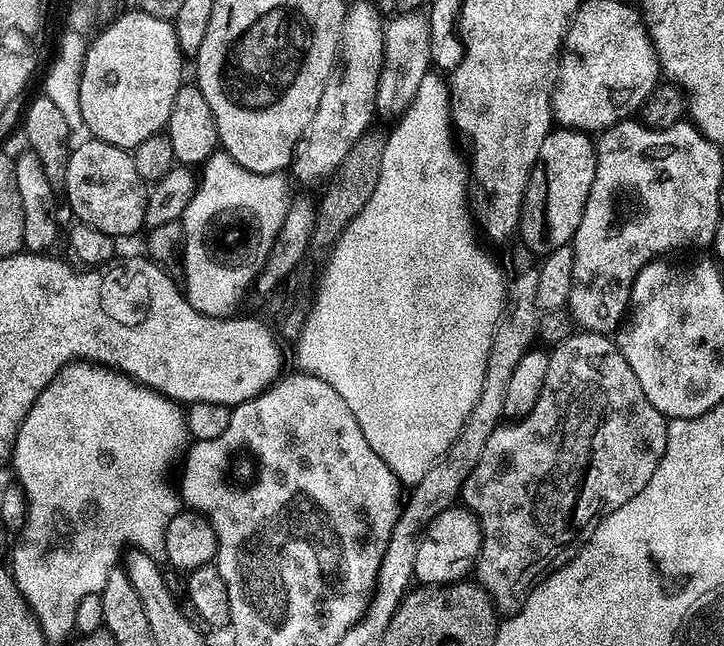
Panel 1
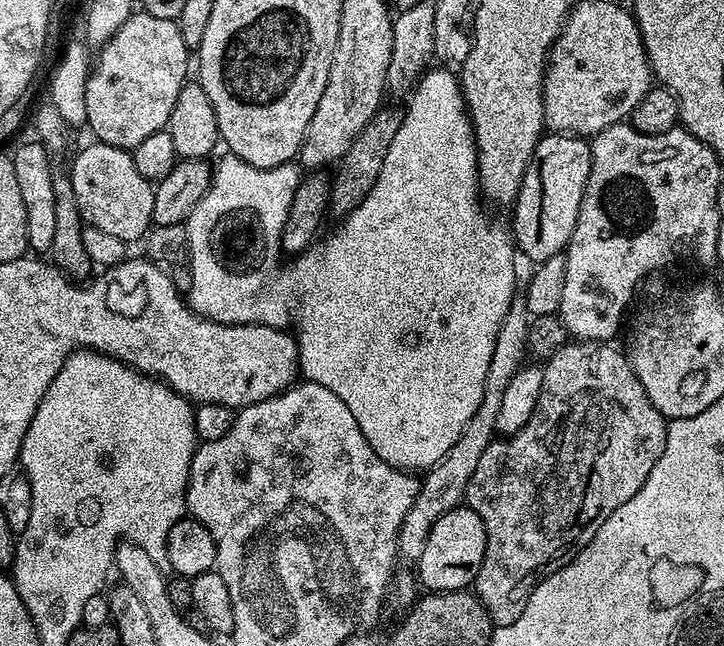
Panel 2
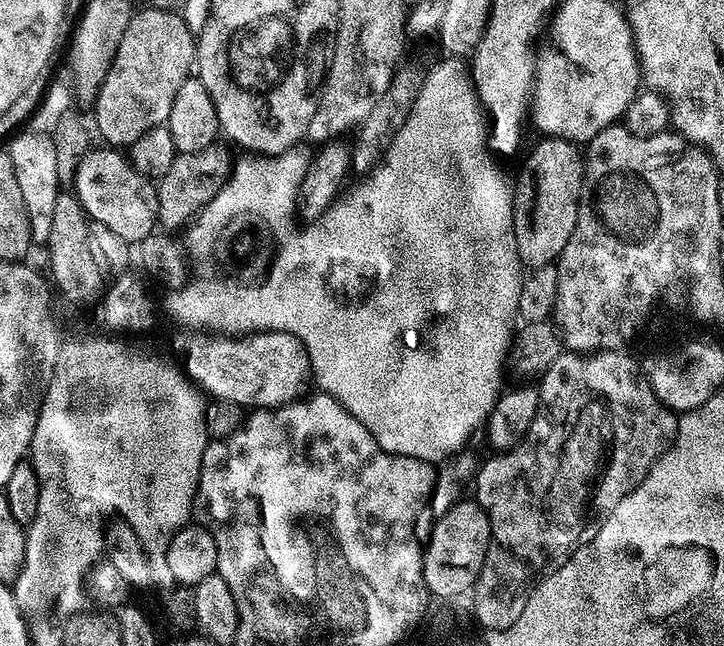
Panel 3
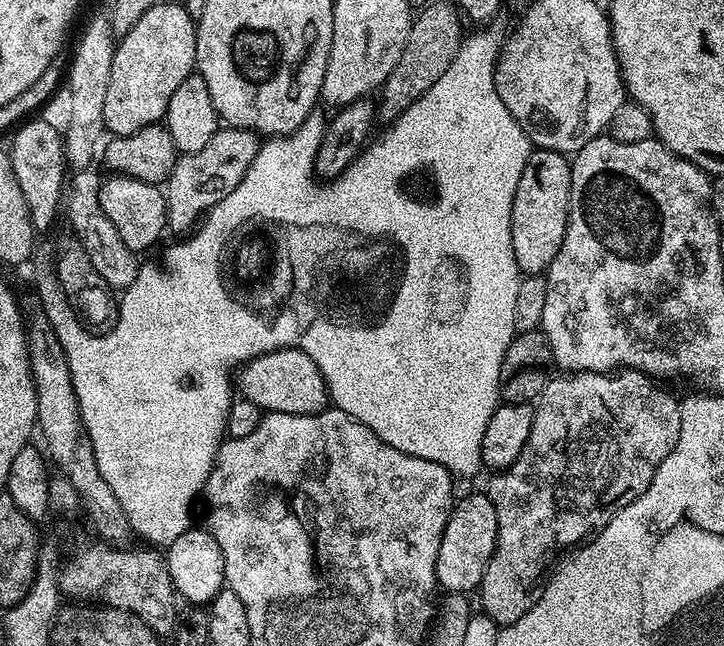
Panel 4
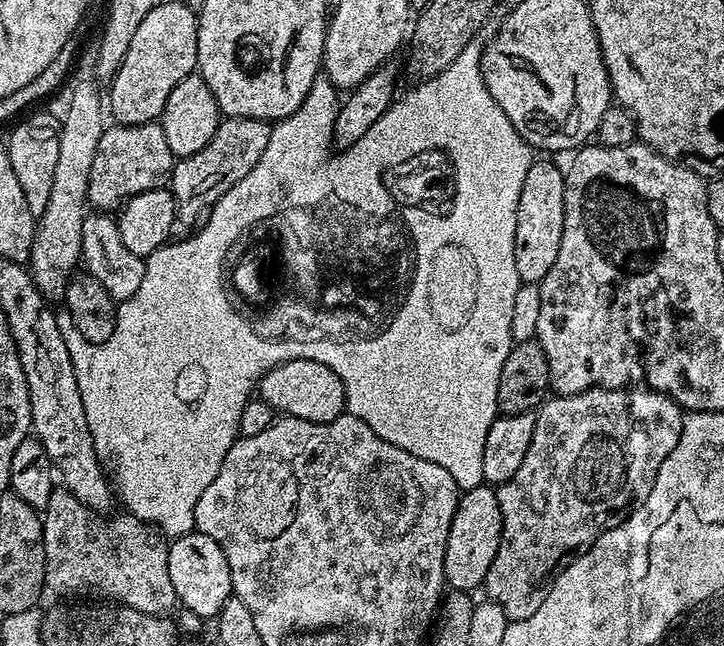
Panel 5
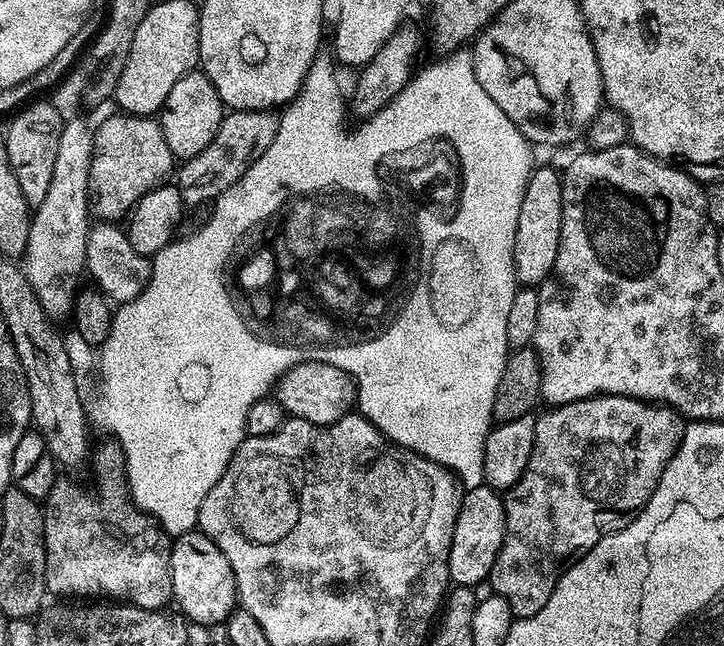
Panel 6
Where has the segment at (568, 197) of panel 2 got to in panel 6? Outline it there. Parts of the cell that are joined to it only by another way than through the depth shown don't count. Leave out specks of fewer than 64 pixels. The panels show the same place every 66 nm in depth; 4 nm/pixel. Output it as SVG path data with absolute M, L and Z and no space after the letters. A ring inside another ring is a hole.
M537 167L533 171L532 176L526 182L526 194L522 194L522 210L518 210L518 226L514 230L514 270L516 271L516 279L521 285L524 286L539 286L548 279L554 266L554 258L558 258L558 242L562 234L562 186L564 181L559 171L555 172L552 168Z

